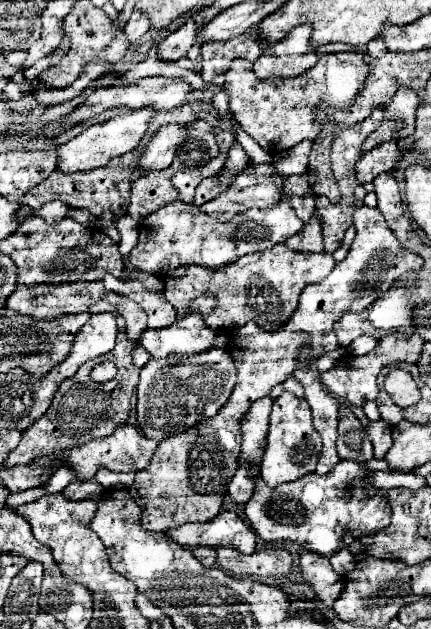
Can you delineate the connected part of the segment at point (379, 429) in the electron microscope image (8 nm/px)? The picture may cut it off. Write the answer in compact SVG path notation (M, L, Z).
M378 420L378 422L372 422L368 428L366 428L366 434L368 438L372 440L374 444L374 456L376 458L384 458L388 448L392 448L392 436L390 436L390 426L384 422L384 420Z

